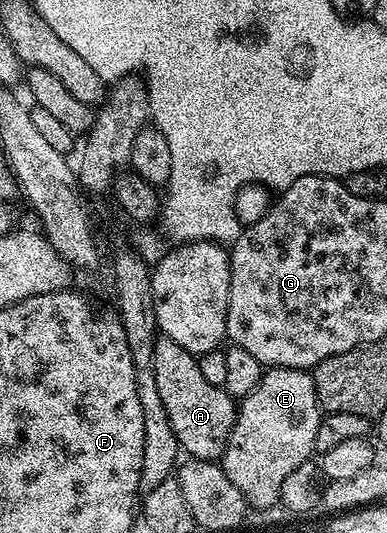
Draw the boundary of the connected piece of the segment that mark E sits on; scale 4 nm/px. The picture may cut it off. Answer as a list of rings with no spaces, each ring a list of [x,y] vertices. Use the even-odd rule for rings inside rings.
[[[275,366],[267,369],[262,375],[260,384],[248,392],[246,398],[241,399],[234,415],[234,427],[236,432],[236,446],[238,448],[256,448],[266,450],[266,456],[270,452],[270,460],[274,466],[295,466],[311,461],[316,442],[316,428],[320,428],[324,411],[318,404],[318,397],[314,388],[314,375],[310,370],[297,370],[296,368],[284,368]]]

